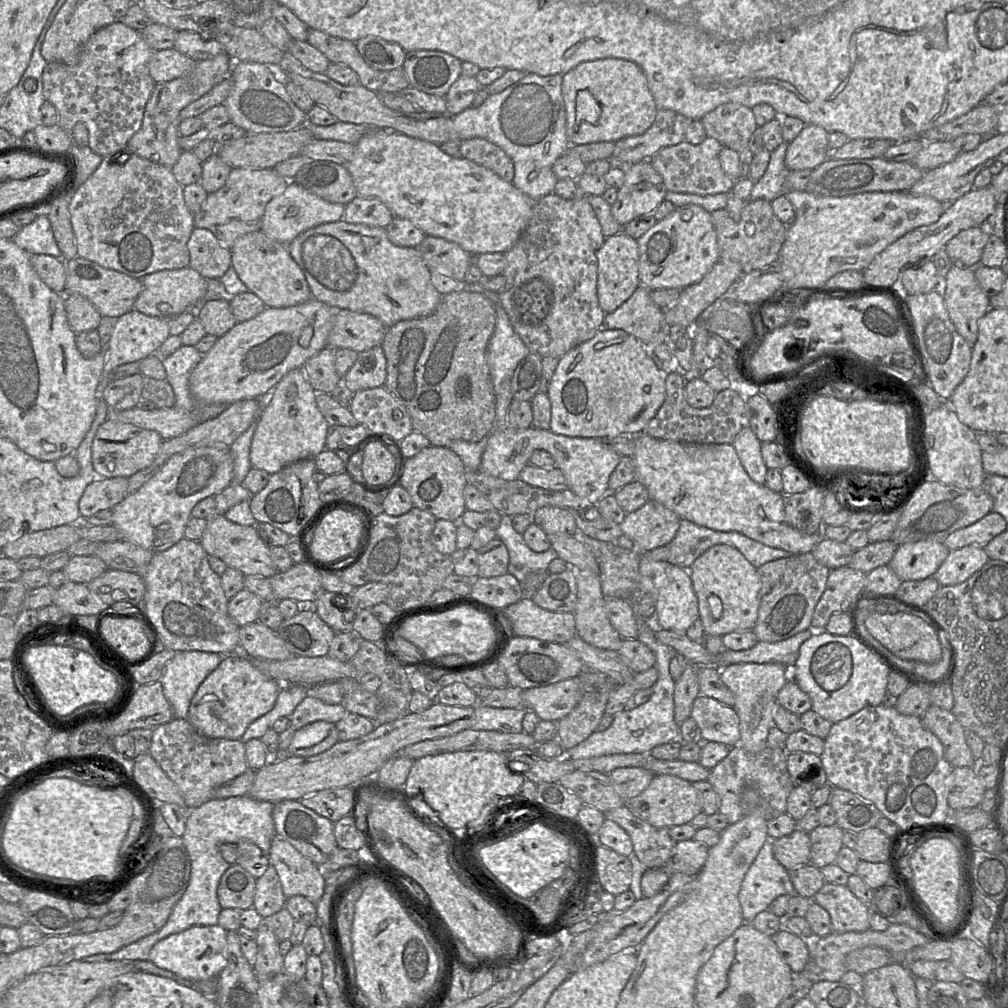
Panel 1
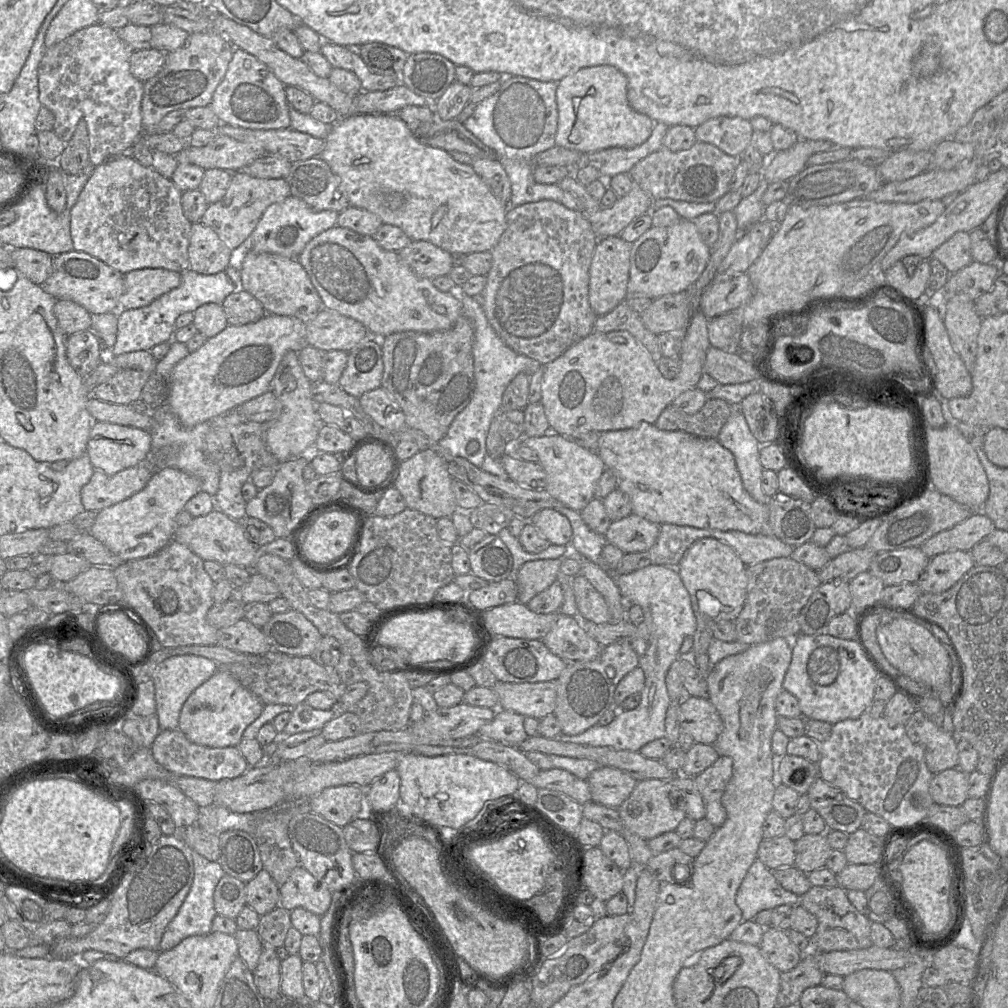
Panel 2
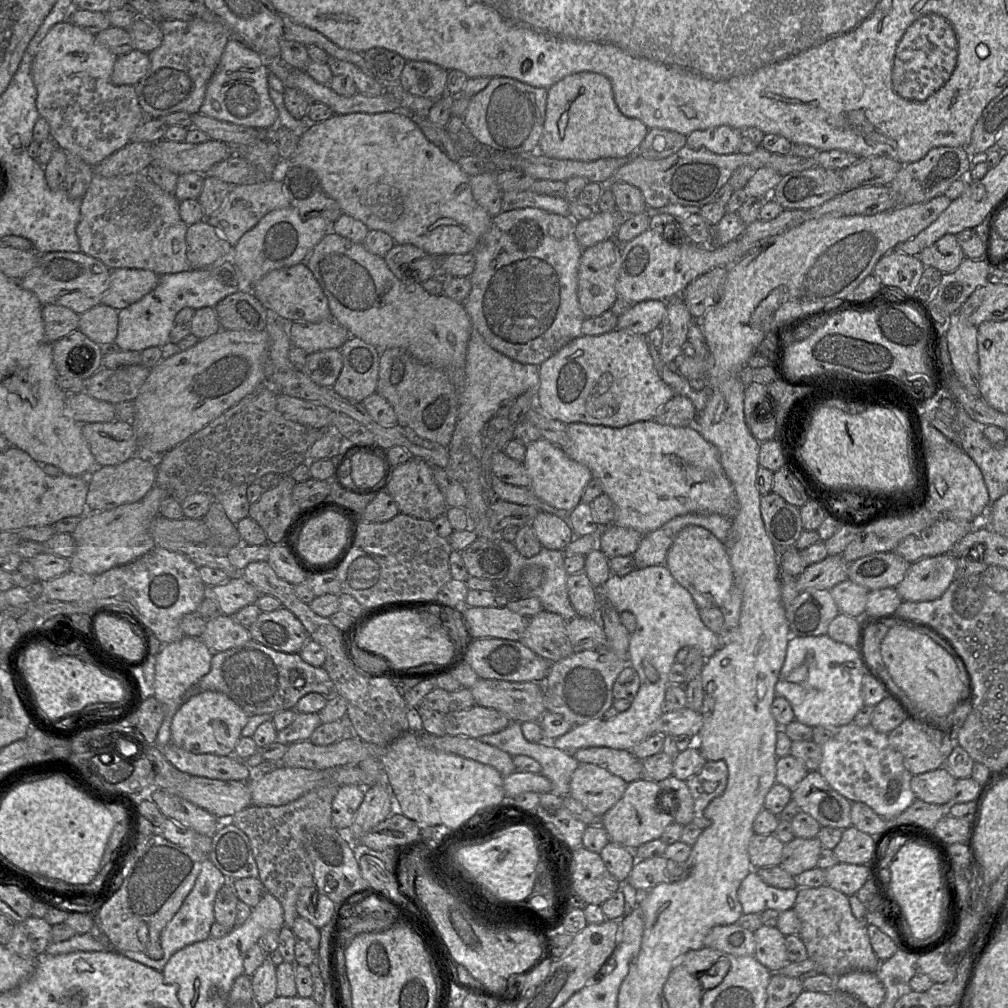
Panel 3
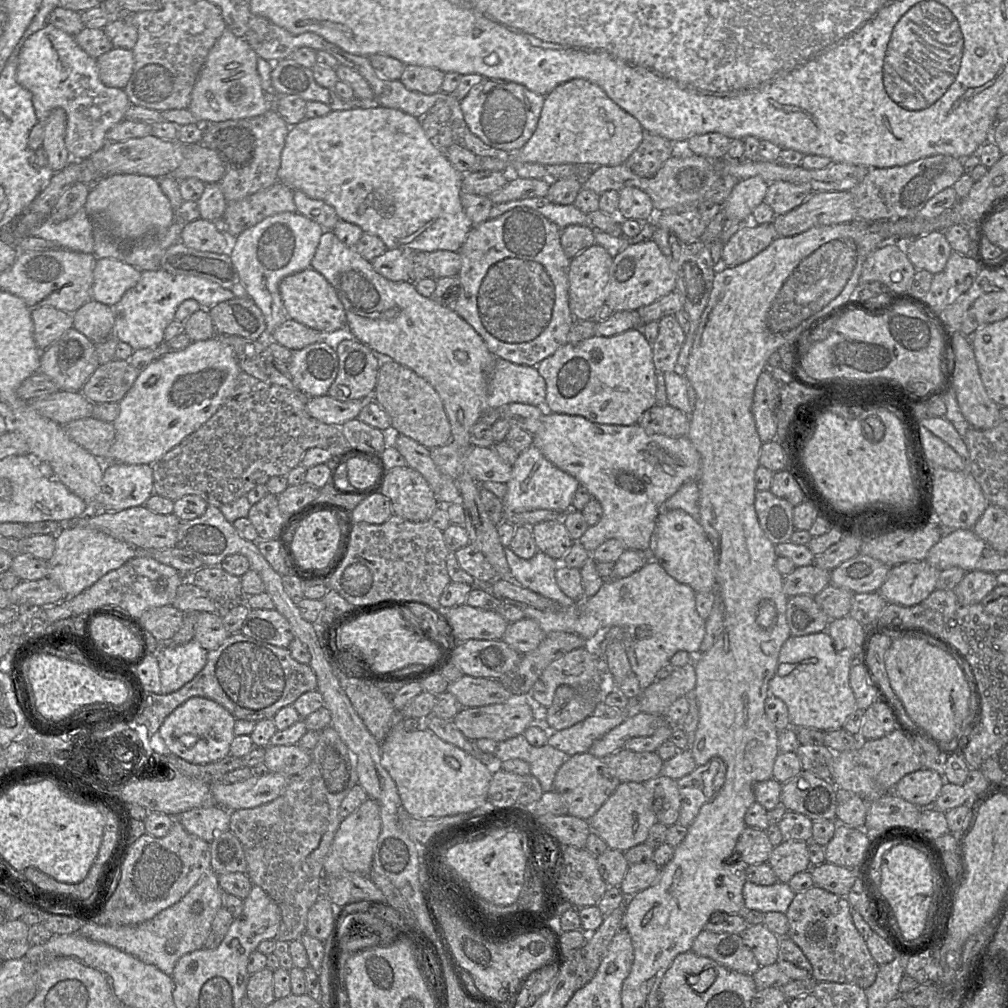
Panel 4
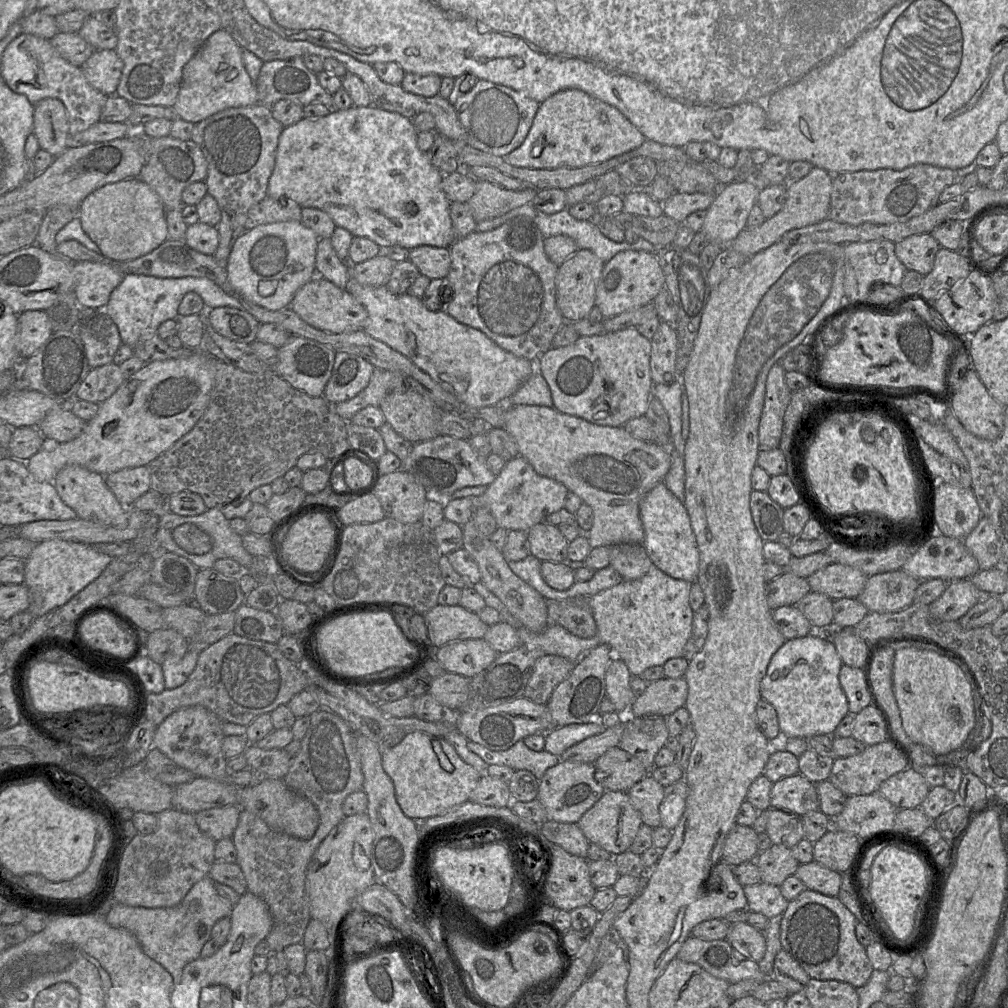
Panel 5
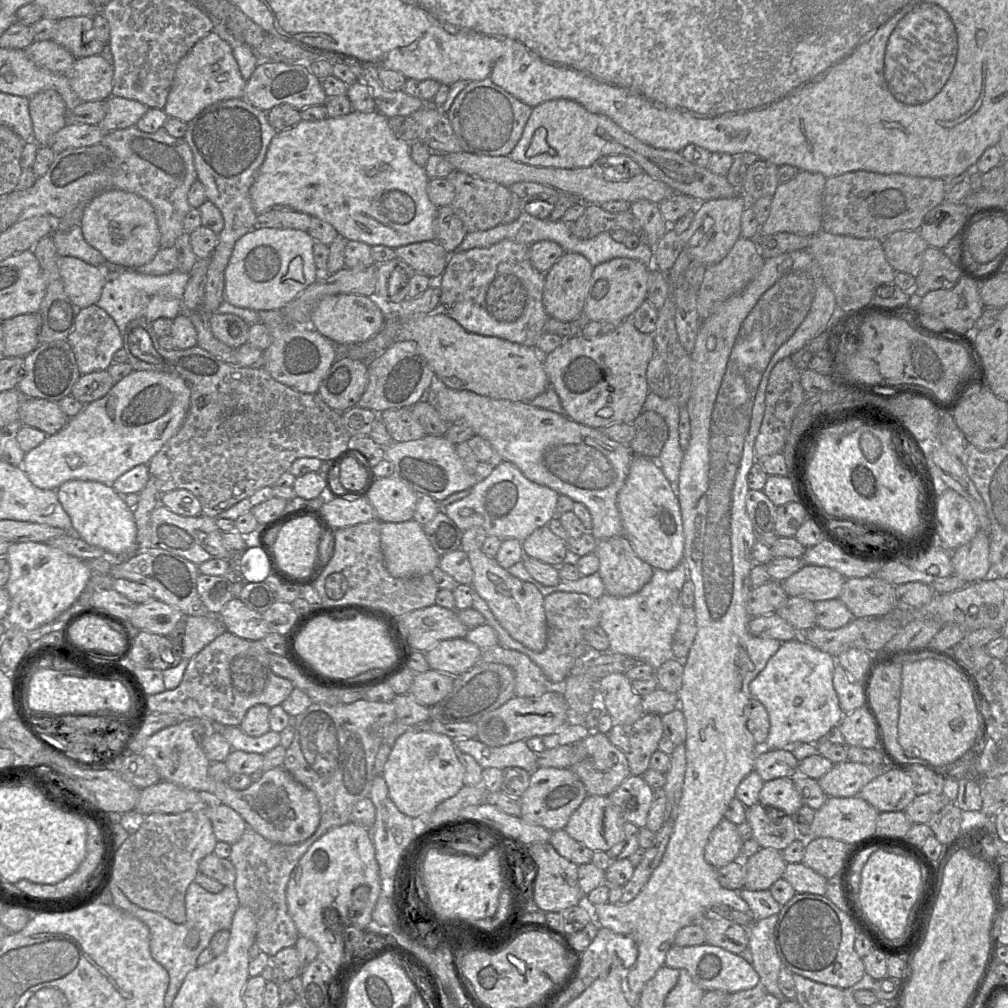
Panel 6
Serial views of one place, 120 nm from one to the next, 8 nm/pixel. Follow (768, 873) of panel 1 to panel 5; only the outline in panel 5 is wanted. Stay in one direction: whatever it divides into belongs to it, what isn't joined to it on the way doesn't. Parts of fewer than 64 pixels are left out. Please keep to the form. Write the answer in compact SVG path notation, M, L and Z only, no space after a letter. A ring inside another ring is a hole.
M764 882L743 886L747 909L763 914L767 918L783 915L789 901L784 898L780 887Z

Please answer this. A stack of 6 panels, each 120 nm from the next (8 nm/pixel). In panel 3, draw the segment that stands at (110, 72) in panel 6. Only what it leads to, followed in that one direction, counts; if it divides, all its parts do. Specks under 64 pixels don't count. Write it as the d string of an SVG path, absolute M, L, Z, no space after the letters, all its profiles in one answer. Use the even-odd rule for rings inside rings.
M132 50L117 56L111 81L115 85L136 85L147 73L150 60L147 53Z

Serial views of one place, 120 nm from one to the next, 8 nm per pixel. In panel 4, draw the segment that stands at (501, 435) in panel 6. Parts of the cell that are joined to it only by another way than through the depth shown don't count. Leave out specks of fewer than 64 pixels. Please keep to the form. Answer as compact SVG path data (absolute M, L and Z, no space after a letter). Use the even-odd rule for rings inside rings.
M545 411L541 418L539 429L533 434L533 445L535 445L544 455L544 457L557 468L576 478L580 485L585 486L592 497L596 498L600 502L603 510L602 518L596 525L589 526L586 532L578 540L578 542L590 553L592 553L603 542L612 538L620 540L627 549L637 549L650 552L654 542L657 518L661 510L664 508L664 503L671 496L673 496L685 482L697 480L701 467L700 454L688 437L671 438L660 434L647 434L639 424L628 426L599 424L591 422L582 416L559 414L549 411Z

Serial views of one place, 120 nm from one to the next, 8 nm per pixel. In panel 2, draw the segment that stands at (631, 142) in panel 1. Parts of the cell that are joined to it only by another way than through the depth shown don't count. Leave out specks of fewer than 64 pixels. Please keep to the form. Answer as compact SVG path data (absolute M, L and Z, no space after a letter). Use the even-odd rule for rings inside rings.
M654 122L652 134L639 146L632 148L612 147L583 153L576 165L570 167L570 171L574 174L576 169L593 166L604 179L618 174L628 174L636 163L663 147L663 139L668 128L669 126L663 122Z

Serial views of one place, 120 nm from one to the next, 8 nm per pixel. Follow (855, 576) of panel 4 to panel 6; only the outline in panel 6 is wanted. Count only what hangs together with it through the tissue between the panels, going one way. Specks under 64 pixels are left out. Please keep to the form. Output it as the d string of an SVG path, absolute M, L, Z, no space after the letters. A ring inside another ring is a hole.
M805 565L781 582L788 597L805 598L811 602L837 599L846 578L822 566Z

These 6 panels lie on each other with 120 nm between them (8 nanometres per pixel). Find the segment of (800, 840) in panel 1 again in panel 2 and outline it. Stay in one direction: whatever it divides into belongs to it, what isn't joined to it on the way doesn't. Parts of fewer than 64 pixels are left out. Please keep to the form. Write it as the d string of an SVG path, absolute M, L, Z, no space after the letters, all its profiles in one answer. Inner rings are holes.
M785 835L764 838L759 845L757 859L770 870L794 866L795 841Z

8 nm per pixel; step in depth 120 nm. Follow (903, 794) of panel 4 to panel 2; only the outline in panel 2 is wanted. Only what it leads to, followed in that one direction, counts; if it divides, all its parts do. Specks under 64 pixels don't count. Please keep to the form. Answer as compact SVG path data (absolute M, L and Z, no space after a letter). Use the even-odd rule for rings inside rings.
M959 768L933 774L930 794L938 805L960 807L968 799L969 774Z

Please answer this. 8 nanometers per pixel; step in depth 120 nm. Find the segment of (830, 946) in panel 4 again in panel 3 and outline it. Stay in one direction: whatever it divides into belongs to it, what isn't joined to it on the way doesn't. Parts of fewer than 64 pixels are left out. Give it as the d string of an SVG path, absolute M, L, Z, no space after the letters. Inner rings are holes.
M826 885L817 888L799 888L793 910L801 922L798 936L803 941L808 957L821 967L821 973L833 978L850 972L875 972L881 960L872 949L867 926L853 915L848 896Z

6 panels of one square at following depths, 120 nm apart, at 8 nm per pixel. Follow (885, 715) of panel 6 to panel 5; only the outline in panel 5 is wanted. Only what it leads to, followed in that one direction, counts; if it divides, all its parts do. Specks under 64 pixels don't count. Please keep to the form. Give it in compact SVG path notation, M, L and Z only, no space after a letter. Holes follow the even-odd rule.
M889 646L875 654L870 669L870 679L875 698L888 718L893 738L900 744L903 751L910 756L910 751L906 745L911 744L912 741L903 729L892 685L893 659L896 650L897 648Z

